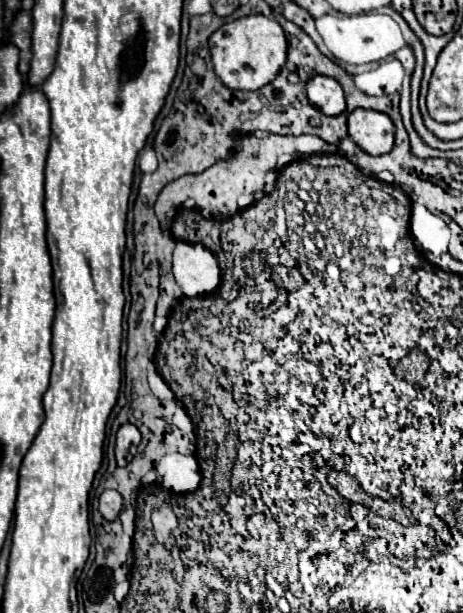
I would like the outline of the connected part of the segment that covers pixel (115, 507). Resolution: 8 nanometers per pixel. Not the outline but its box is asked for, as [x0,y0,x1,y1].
[99,490,123,520]

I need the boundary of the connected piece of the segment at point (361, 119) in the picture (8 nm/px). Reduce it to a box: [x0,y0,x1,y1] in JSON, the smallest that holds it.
[347,108,395,156]

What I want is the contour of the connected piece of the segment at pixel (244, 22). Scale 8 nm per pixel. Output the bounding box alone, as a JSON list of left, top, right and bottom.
[209,14,287,90]

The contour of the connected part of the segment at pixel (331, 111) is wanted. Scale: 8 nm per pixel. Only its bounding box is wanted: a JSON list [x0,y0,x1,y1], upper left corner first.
[307,76,345,116]

